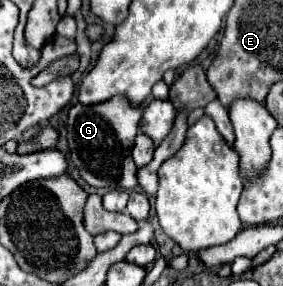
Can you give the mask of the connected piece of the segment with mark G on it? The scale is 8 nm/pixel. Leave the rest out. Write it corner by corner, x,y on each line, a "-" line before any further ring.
114,96
100,104
76,104
68,116
68,144
72,164
80,170
82,178
94,188
138,188
136,164
130,156
134,136
138,134
138,122
142,110
136,110
126,96

